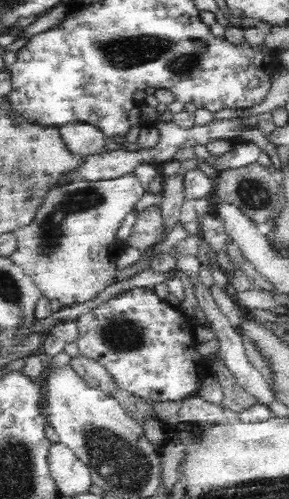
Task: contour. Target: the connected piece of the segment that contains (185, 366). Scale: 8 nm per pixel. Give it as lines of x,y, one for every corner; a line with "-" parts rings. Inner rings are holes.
134,287
121,294
99,302
93,310
77,316
78,336
75,340
79,354
102,364
112,376
118,388
135,396
161,402
181,402
195,396
207,378
206,361
197,352
194,323
180,307
170,306
155,294
155,287

